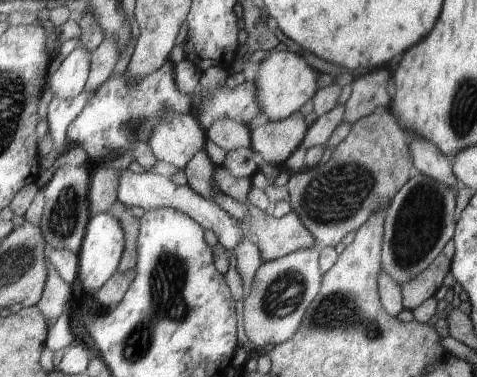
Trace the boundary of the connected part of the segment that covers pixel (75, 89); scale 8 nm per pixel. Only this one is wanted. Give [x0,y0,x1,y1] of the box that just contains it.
[47,45,92,98]

